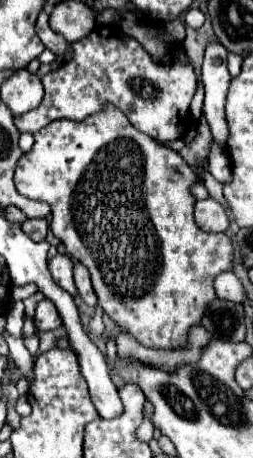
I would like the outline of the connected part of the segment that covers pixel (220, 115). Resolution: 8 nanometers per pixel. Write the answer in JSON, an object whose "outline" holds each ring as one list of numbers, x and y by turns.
{"outline":[[218,41,208,43,202,63,202,83,204,83,204,115,210,123,212,137,226,151,228,127,224,117,224,103,230,85,230,73,226,69,228,51]]}

